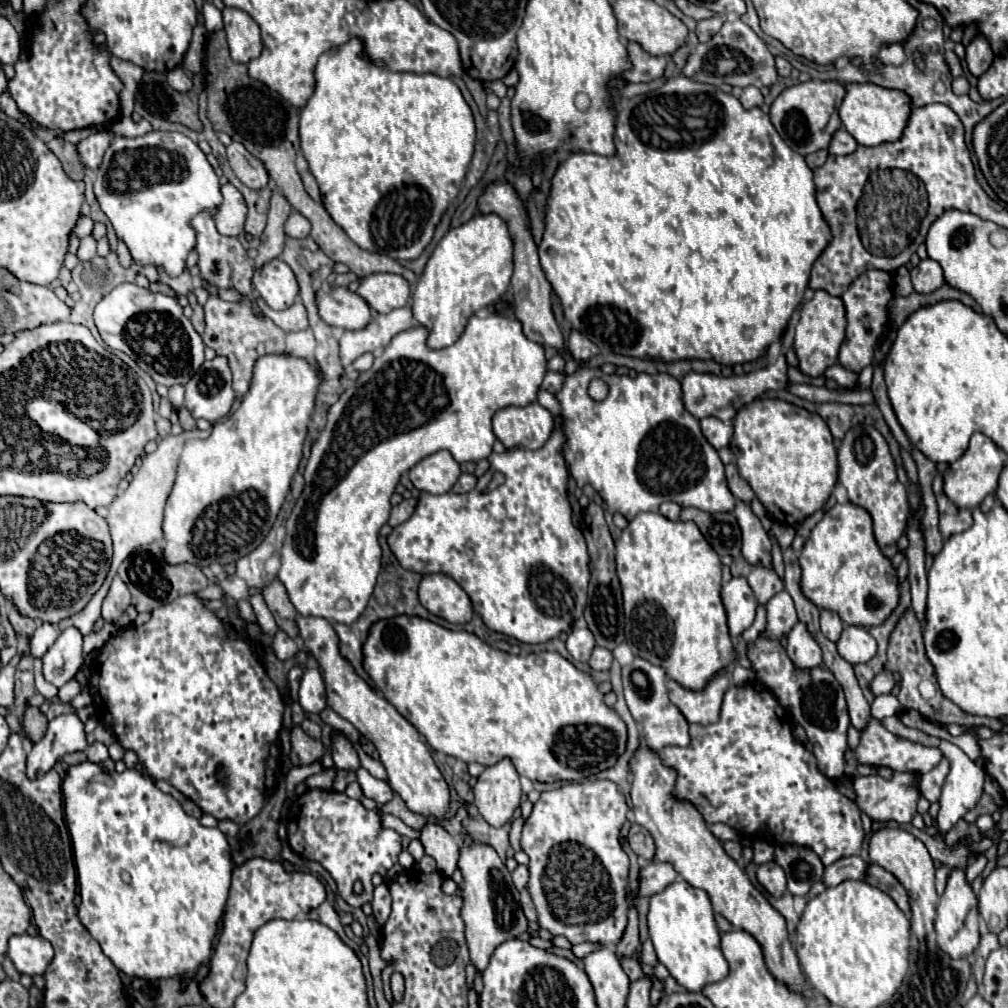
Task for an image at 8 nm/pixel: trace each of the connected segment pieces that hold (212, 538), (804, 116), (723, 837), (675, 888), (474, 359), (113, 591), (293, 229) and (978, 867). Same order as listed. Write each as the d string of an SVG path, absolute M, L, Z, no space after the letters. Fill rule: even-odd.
M264 355L254 367L250 391L244 395L240 407L216 423L208 439L190 439L184 445L178 477L164 511L162 531L166 545L162 555L166 555L166 563L194 563L200 569L212 563L228 565L262 543L290 491L292 475L298 471L320 379L322 375L316 365L302 357Z
M806 81L786 87L770 107L770 121L792 151L800 155L816 153L820 149L826 149L834 131L840 129L838 107L844 93L844 85L836 81Z
M714 823L714 825L710 827L710 831L712 831L720 841L730 841L730 839L736 837L736 831L734 831L732 827L724 825L724 823Z
M686 881L668 885L662 893L650 899L648 927L658 961L666 965L670 975L684 989L700 993L706 985L718 983L728 975L728 963L720 951L720 931L714 921L712 903L702 889L690 887Z
M472 315L454 345L430 349L426 339L428 331L422 325L396 335L390 345L384 347L382 355L374 357L374 365L362 371L328 409L326 427L312 443L312 453L304 469L306 487L286 521L286 541L280 549L282 567L278 573L298 615L354 623L364 611L380 571L378 531L388 521L390 497L400 477L420 459L440 449L450 451L458 463L486 459L496 441L492 433L492 415L510 405L524 407L536 401L546 373L544 349L524 337L518 321L500 315ZM312 493L326 495L318 505L312 505ZM342 599L350 601L350 607L342 609Z
M116 575L112 585L110 585L110 591L102 603L102 617L104 621L110 621L114 623L124 611L126 607L130 605L130 591L126 587L126 583Z
M292 211L288 221L286 221L286 235L296 237L296 239L304 239L310 235L310 223L304 215L300 215L298 211Z
M978 857L974 863L970 863L970 865L966 867L966 871L964 871L964 873L966 873L966 881L972 883L972 881L982 873L984 867L986 867L986 857Z

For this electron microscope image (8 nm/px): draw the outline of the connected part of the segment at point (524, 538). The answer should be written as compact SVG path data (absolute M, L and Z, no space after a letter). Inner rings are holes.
M556 431L554 435L550 435L550 439L544 443L544 447L536 449L536 451L530 451L530 449L512 449L512 451L506 451L506 453L492 453L488 459L490 459L490 471L484 473L480 479L478 479L478 485L468 491L468 493L444 493L444 495L432 495L432 493L420 493L420 499L418 499L418 505L416 505L416 511L412 513L412 517L408 521L404 521L402 525L394 527L394 531L388 535L388 547L392 551L392 555L398 559L398 563L408 569L408 571L414 571L414 573L420 573L420 575L430 575L430 573L444 573L448 577L452 577L454 581L458 581L458 585L470 595L472 599L472 605L474 605L474 611L480 613L480 617L484 619L486 627L494 627L494 631L498 633L504 633L508 637L514 637L522 643L544 643L544 615L546 617L558 617L566 623L572 623L574 619L582 617L582 611L584 611L584 605L586 605L586 589L588 589L588 581L590 581L590 571L588 571L588 551L586 551L586 543L584 543L584 537L580 533L580 529L574 527L572 523L572 509L570 509L570 503L568 503L568 495L566 495L566 479L568 479L568 469L566 469L566 463L560 455L560 447L564 443L564 435L560 431ZM494 471L500 471L504 473L506 481L494 489L494 491L486 491L488 489L488 483L494 475Z

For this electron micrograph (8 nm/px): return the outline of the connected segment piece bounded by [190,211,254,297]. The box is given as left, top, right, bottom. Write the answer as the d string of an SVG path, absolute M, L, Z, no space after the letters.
M200 211L192 221L190 227L194 227L196 231L196 251L200 255L198 265L200 265L200 275L202 279L214 283L220 289L238 289L244 297L250 295L250 287L252 287L252 275L254 275L254 267L246 255L246 249L242 247L242 243L238 239L230 239L224 235L218 235L214 219L210 215L210 211Z

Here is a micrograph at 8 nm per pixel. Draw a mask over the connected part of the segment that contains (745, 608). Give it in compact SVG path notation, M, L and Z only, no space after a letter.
M732 577L732 581L722 585L722 601L728 613L730 635L738 637L748 629L756 615L756 597L744 577Z

